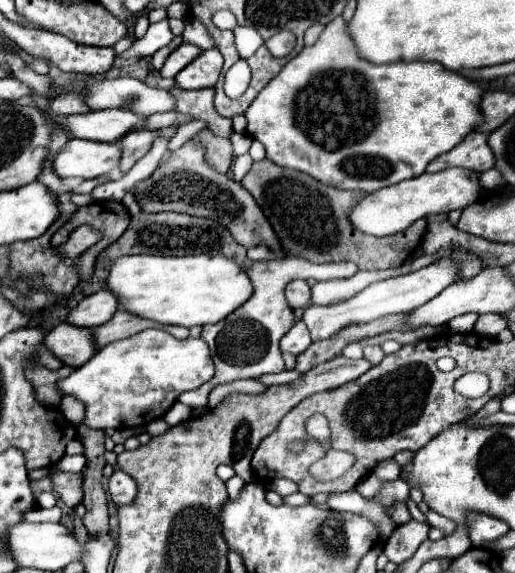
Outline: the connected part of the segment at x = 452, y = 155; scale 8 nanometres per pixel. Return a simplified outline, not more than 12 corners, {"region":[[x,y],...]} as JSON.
{"region":[[487,133],[467,135],[455,149],[427,167],[437,173],[449,167],[487,171],[493,151]]}

